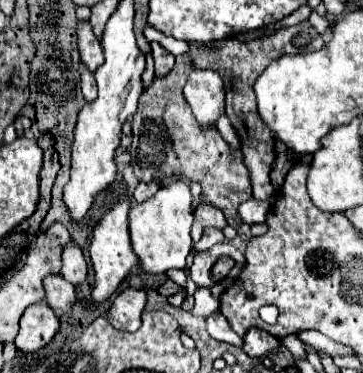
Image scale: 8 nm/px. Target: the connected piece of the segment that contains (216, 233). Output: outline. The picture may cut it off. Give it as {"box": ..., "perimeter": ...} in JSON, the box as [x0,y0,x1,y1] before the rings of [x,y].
{"box":[195,227,225,251],"perimeter":[[[207,227],[207,229],[203,231],[203,237],[201,237],[201,241],[195,245],[195,249],[197,249],[197,251],[205,251],[205,249],[213,247],[215,243],[221,243],[223,239],[225,239],[225,235],[223,235],[223,231],[221,231],[221,229]]]}

